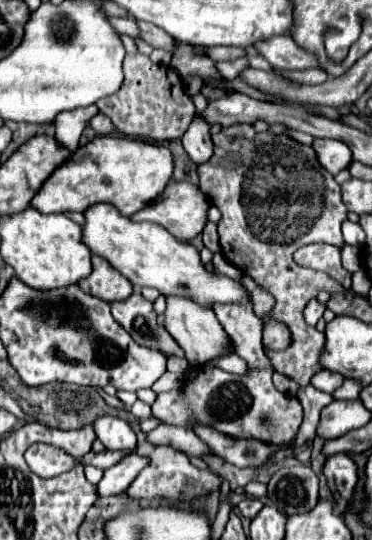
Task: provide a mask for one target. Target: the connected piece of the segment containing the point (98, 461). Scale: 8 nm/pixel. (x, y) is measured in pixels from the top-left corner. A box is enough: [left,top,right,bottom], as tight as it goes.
[82,447,136,469]

